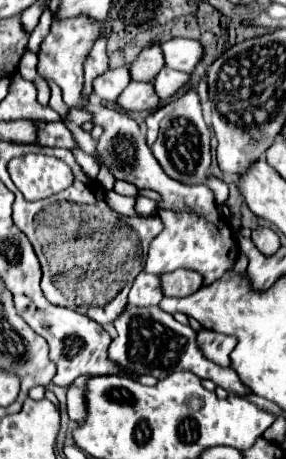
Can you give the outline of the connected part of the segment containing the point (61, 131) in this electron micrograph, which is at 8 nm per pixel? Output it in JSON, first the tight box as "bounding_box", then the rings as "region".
{"bounding_box":[38,121,78,151],"region":[[[38,121],[38,143],[42,143],[44,147],[64,147],[70,151],[78,147],[78,143],[74,141],[74,135],[62,121],[58,123]]]}

